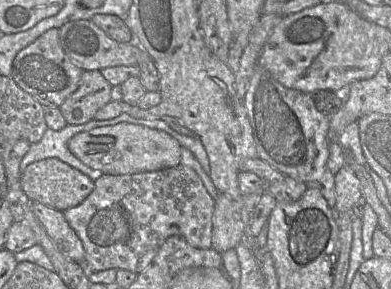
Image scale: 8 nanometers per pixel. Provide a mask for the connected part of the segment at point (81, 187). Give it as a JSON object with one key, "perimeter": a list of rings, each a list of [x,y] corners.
{"perimeter":[[[46,158],[25,168],[20,177],[20,186],[32,202],[65,211],[81,204],[91,194],[94,181],[57,158]]]}

